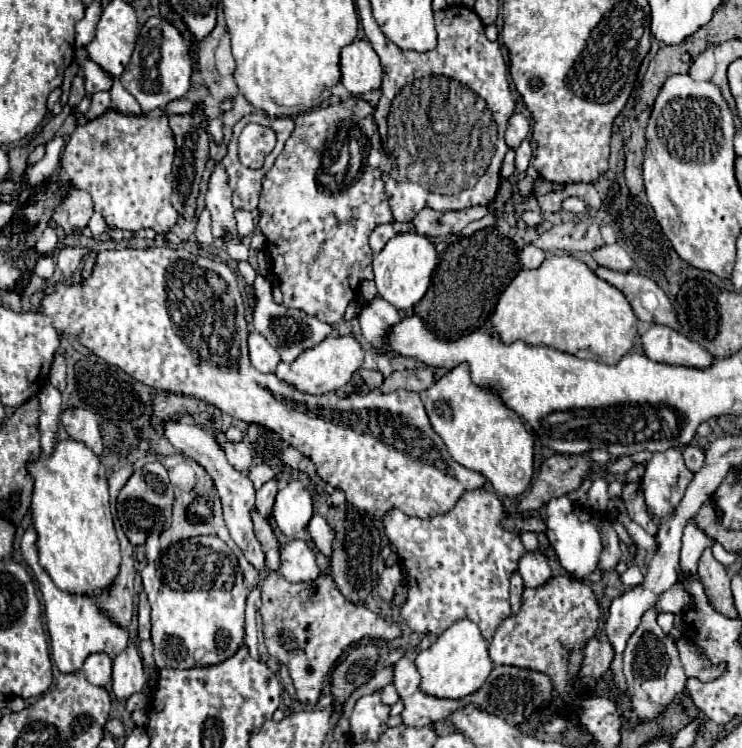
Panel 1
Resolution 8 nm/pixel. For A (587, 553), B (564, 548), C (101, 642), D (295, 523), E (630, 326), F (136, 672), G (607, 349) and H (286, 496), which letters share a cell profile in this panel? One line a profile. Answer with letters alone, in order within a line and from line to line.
A B
C
D H
E G
F

